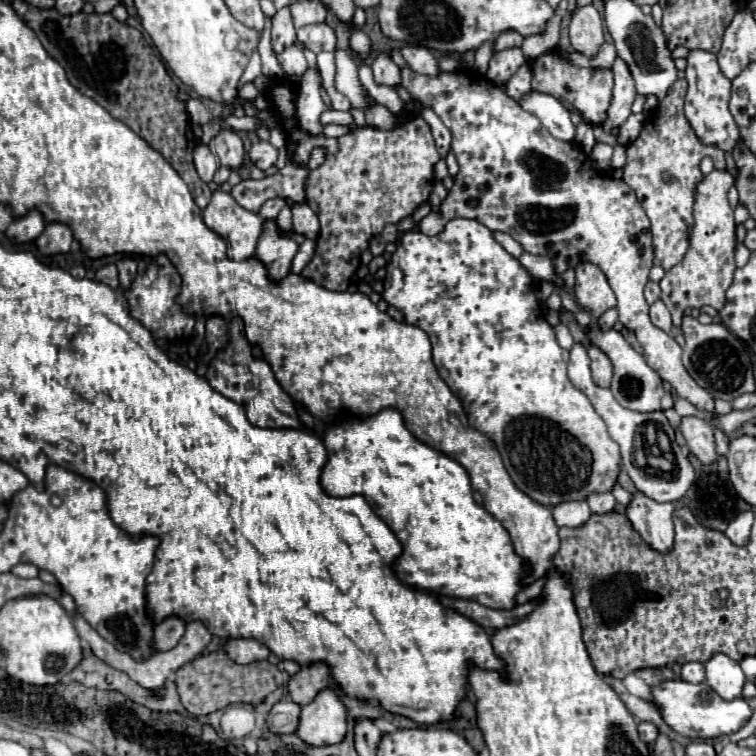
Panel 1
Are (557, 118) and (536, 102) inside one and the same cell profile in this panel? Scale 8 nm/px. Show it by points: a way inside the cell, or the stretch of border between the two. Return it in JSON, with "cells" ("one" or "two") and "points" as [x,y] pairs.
{"cells":"one","points":[[547,109]]}

